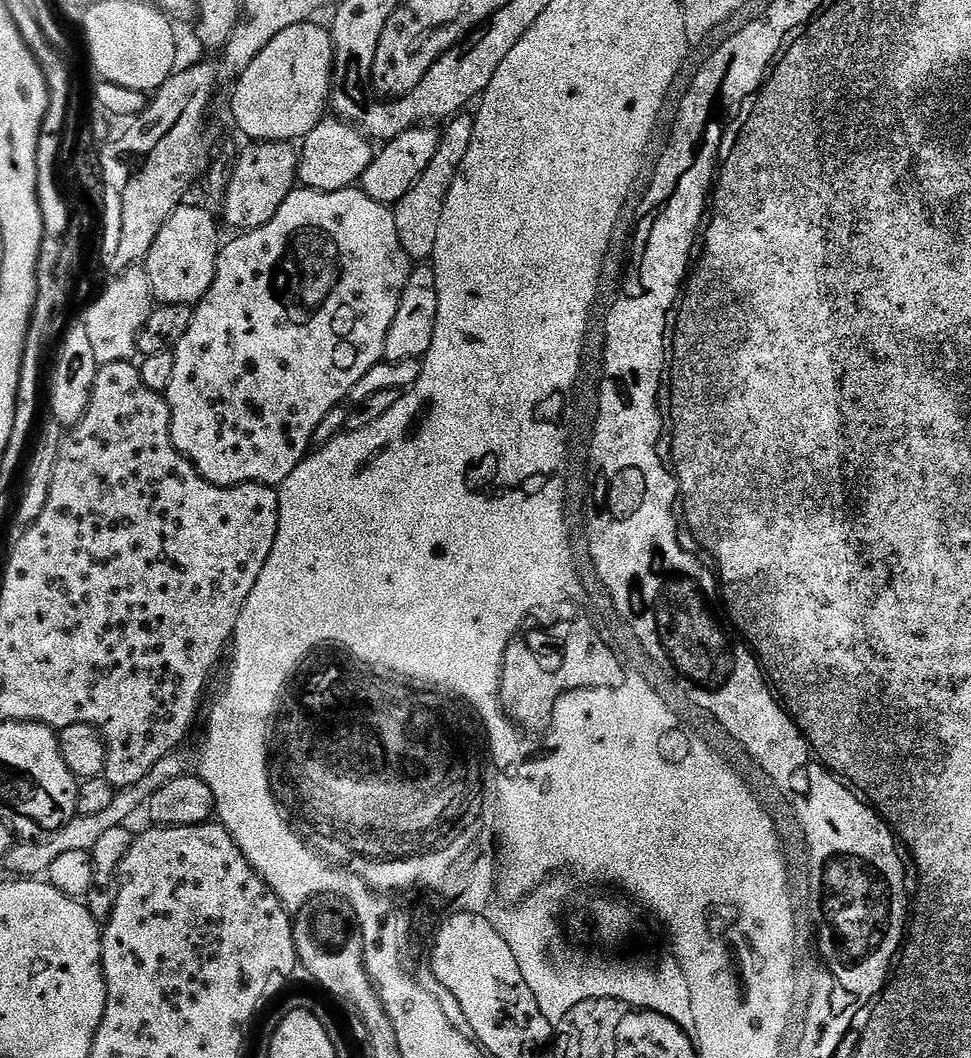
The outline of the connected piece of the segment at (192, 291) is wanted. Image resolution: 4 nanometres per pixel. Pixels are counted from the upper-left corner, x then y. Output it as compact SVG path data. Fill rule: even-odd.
M188 207L177 208L172 217L165 220L146 257L153 294L160 304L195 305L212 285L214 261L218 255L216 247L221 243L220 236L216 233L216 224L206 209Z

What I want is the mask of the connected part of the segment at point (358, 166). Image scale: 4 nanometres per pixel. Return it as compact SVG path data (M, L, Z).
M339 118L321 120L320 124L314 126L314 130L310 130L310 134L304 137L302 147L298 152L299 183L305 188L313 188L319 192L337 192L359 185L374 157L373 141L356 125Z

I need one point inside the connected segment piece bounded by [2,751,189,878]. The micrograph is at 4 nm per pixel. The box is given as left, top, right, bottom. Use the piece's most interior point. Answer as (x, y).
(26, 859)

